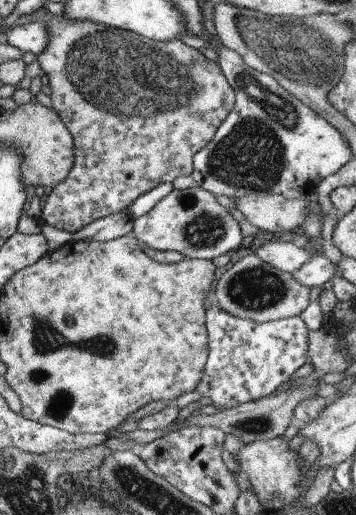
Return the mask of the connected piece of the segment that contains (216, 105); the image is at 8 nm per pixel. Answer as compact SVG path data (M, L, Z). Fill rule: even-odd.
M58 20L58 22L46 23L46 48L36 54L35 59L40 66L40 70L46 74L49 87L52 90L50 94L51 109L60 117L64 126L68 128L69 134L73 139L73 164L66 174L64 180L60 180L56 186L48 189L47 198L44 200L39 222L48 224L52 228L64 230L69 234L78 232L80 228L88 226L96 219L116 214L120 210L125 210L127 206L136 200L138 196L152 190L158 184L164 182L172 182L178 176L188 176L193 170L192 162L195 152L204 148L205 144L210 142L212 135L220 126L220 123L226 118L226 115L234 108L234 95L230 84L226 82L226 78L222 74L217 62L212 62L205 58L198 49L193 49L184 45L176 38L168 40L168 42L157 42L144 38L141 35L134 34L119 28L104 26L103 24L94 24L88 20Z

